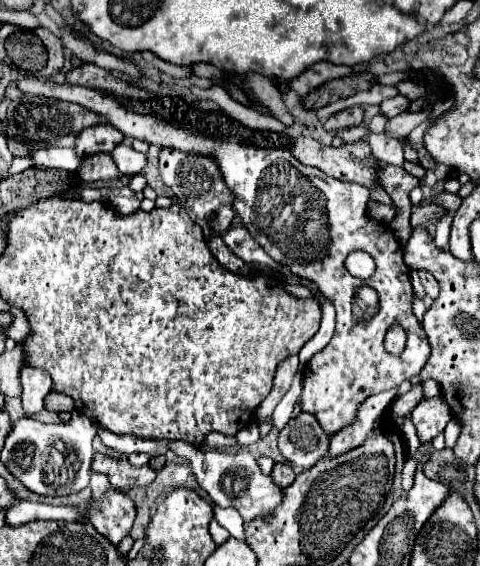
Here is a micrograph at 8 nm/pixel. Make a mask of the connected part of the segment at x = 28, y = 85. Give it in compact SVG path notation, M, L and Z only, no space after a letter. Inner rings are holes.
M36 76L18 78L16 84L18 84L18 90L24 92L24 94L46 96L46 98L56 98L56 100L66 100L66 102L76 102L80 106L86 106L88 110L104 116L126 138L140 138L140 140L144 140L148 144L156 144L156 146L172 146L172 148L178 148L178 150L184 150L184 152L198 152L198 154L204 154L204 156L212 156L218 162L222 176L224 176L228 188L234 194L234 210L242 218L242 222L244 222L246 230L252 234L252 238L278 264L288 266L296 276L314 280L318 284L320 292L326 298L330 298L330 302L336 306L336 332L334 332L330 344L322 352L314 354L312 360L306 364L306 368L304 368L304 390L298 398L302 410L314 414L326 434L334 434L340 428L348 426L354 420L356 408L364 398L378 394L378 392L386 392L394 386L400 386L404 380L408 380L410 376L418 374L424 368L424 364L428 362L428 356L430 356L430 344L428 344L428 338L426 338L422 326L418 324L418 320L412 314L410 268L406 266L406 262L402 258L402 248L400 248L398 240L394 238L390 226L384 226L384 224L372 220L366 214L368 200L370 200L370 190L366 186L334 180L318 168L304 166L302 162L292 158L292 154L288 150L282 150L282 148L280 150L266 150L266 148L256 148L256 146L234 144L233 140L212 140L212 138L204 138L204 136L190 132L190 130L170 126L168 122L158 120L154 116L142 116L142 114L126 112L118 102L102 96L100 92L96 92L92 88L70 86L70 84L60 86L60 84L52 82L50 78L36 78ZM292 190L298 190L294 202L292 202ZM318 224L326 226L322 236L318 236ZM354 250L368 252L376 262L374 276L364 282L372 290L376 290L376 294L378 294L378 312L370 320L354 320L352 318L352 300L356 298L356 292L358 292L358 288L362 288L363 284L362 280L350 276L348 270L344 268L346 256ZM394 324L402 326L406 336L408 336L406 348L400 356L392 356L384 348L384 336Z

